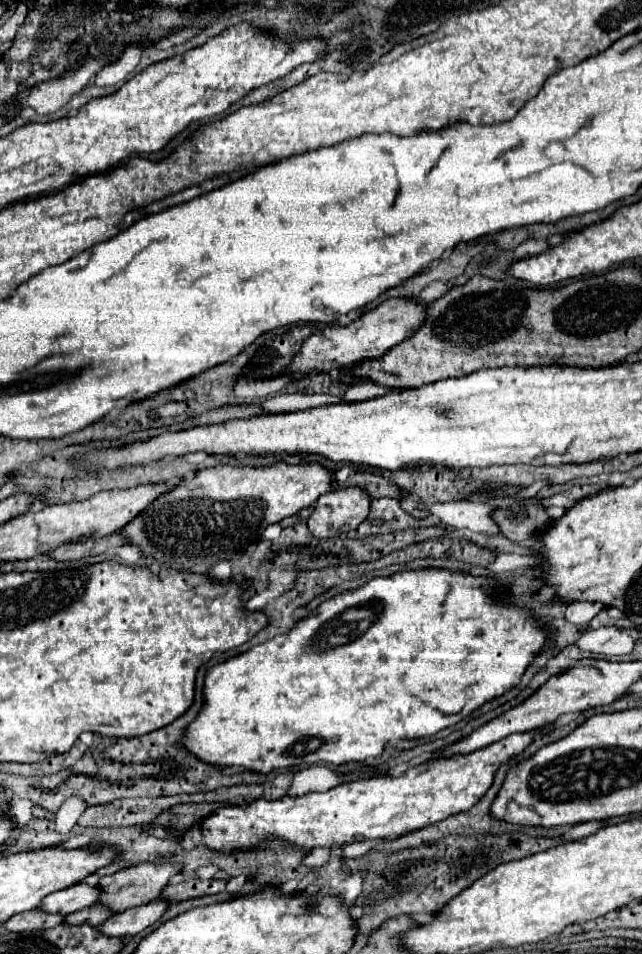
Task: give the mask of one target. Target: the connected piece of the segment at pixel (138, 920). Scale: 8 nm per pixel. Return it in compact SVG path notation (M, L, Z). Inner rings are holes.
M158 898L154 902L148 902L144 906L138 906L138 908L130 908L130 910L124 910L120 914L114 914L112 918L108 918L102 926L100 926L100 932L104 932L106 936L114 936L114 938L130 938L130 936L136 936L140 934L142 930L146 930L148 926L156 924L162 914L168 910L168 900L164 898Z

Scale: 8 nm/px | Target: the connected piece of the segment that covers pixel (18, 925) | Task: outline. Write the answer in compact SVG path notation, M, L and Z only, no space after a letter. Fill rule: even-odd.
M40 908L30 912L20 912L18 916L12 916L2 928L8 932L24 932L24 930L42 930L42 928L54 928L64 922L66 916L62 914L50 914L42 912Z

